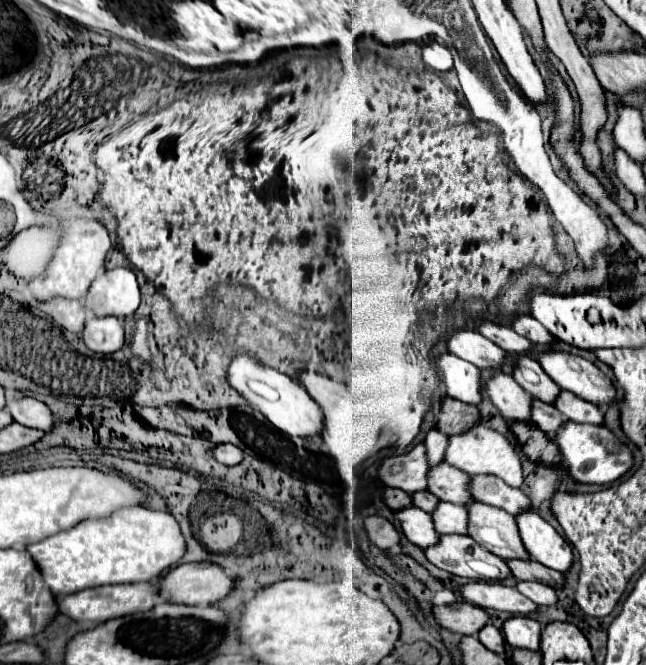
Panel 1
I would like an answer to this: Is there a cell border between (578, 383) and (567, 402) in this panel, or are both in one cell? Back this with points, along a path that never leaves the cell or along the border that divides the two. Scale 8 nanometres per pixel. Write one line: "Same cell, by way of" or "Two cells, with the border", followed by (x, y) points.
Two cells, with the border (563, 390), (571, 391), (572, 393), (574, 393), (574, 395), (577, 395), (578, 397), (584, 399), (584, 401), (593, 403), (594, 405), (600, 407)

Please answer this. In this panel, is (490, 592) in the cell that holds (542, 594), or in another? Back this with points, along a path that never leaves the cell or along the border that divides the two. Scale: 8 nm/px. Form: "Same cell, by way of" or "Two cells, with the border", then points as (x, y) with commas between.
Two cells, with the border (515, 587), (522, 595), (529, 597), (539, 606)

